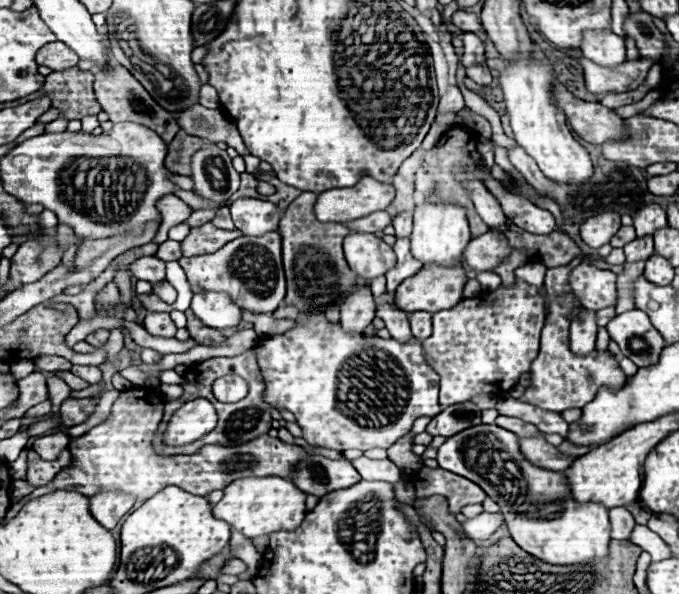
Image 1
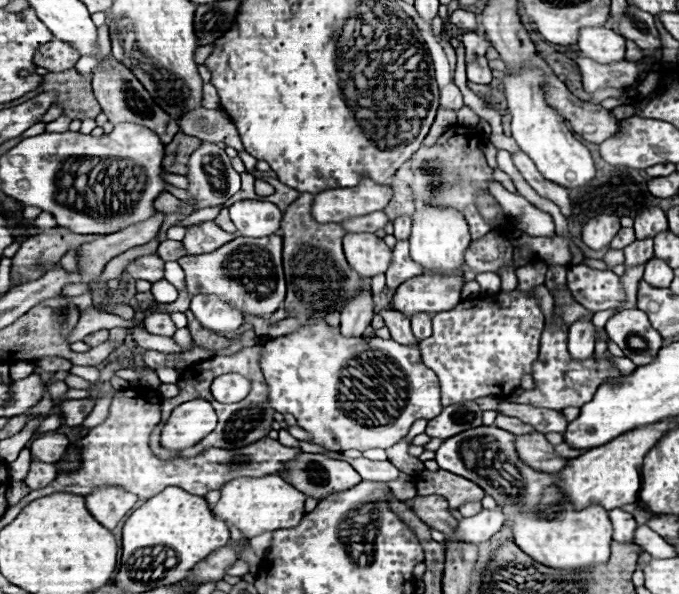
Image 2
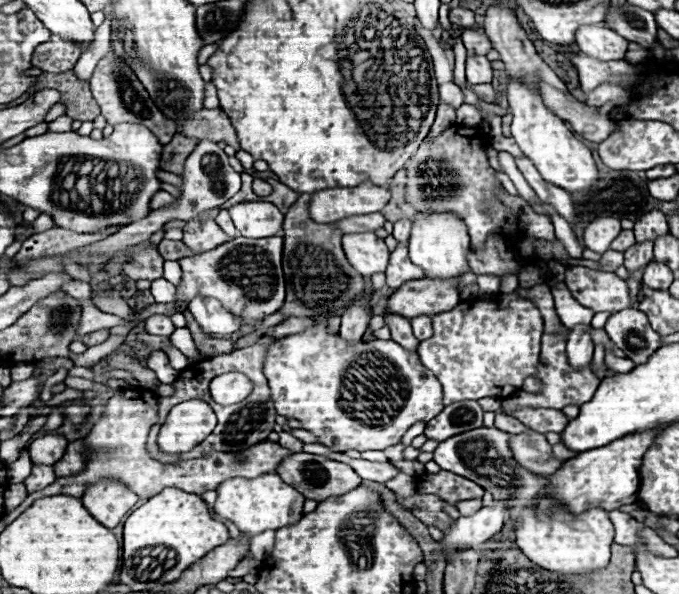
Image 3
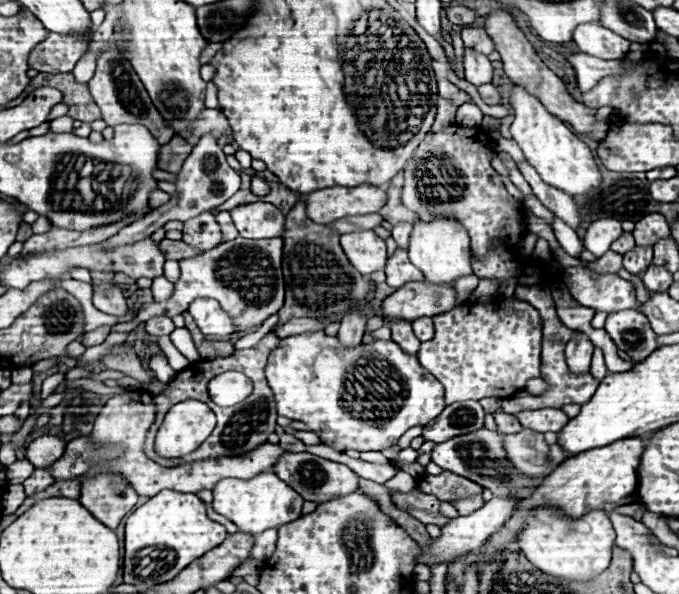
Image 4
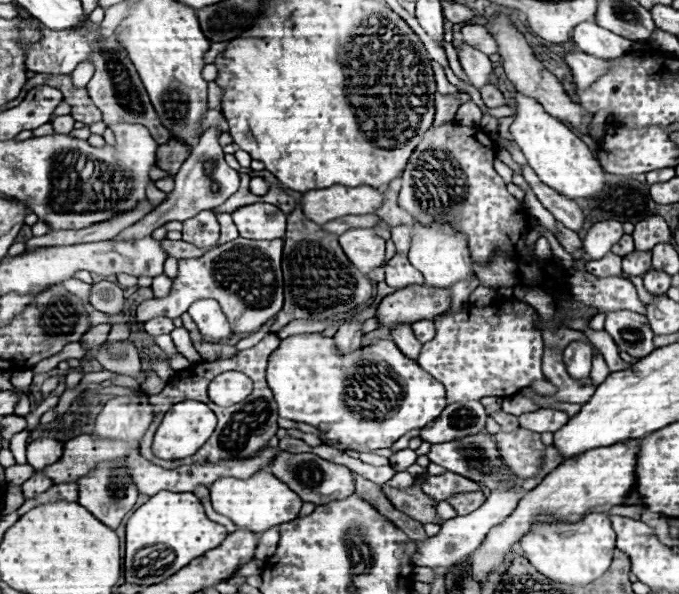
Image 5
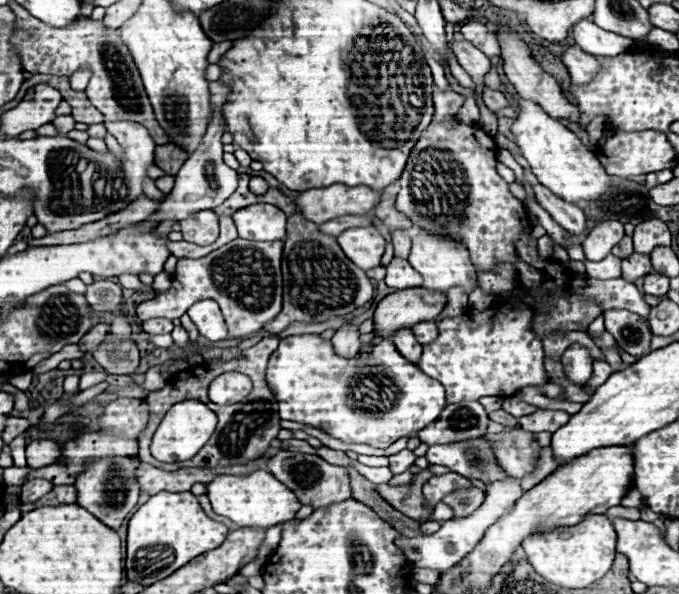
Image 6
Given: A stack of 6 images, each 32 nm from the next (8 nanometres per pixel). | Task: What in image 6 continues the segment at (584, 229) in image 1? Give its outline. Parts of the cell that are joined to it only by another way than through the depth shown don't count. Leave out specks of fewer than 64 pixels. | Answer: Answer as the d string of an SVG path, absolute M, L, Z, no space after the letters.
M616 220L602 222L592 228L592 232L582 242L584 256L590 262L600 262L604 256L612 252L612 248L624 238L624 224Z

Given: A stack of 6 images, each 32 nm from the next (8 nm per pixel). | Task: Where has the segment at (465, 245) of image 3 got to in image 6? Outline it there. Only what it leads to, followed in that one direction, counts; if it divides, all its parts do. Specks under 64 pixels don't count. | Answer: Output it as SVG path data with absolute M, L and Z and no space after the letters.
M420 230L420 234L412 238L412 252L408 256L408 262L414 266L414 270L422 274L424 278L422 288L428 288L434 292L448 292L454 286L460 286L464 292L472 292L474 288L478 288L476 268L472 266L468 252L464 250L462 244L452 242L446 236L436 236Z

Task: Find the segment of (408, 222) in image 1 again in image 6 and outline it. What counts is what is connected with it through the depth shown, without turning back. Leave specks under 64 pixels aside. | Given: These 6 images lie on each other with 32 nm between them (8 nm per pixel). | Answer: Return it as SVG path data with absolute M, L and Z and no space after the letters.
M396 230L392 234L392 244L394 244L394 256L398 258L408 258L410 254L410 232L408 230Z

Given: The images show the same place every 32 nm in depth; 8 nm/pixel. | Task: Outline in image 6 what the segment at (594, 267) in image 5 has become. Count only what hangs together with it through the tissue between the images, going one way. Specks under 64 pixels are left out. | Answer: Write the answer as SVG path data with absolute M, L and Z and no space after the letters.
M608 254L600 262L584 262L586 264L586 274L596 280L610 280L610 278L620 278L620 260L612 254Z

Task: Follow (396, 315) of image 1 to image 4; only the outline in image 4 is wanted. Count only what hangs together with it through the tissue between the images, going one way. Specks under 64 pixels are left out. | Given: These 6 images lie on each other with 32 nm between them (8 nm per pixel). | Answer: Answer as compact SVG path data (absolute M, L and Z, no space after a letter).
M394 320L390 324L390 328L392 328L392 340L404 352L408 352L410 356L416 356L418 350L420 350L420 340L416 340L416 336L412 332L412 326L408 322L404 322L404 320Z

